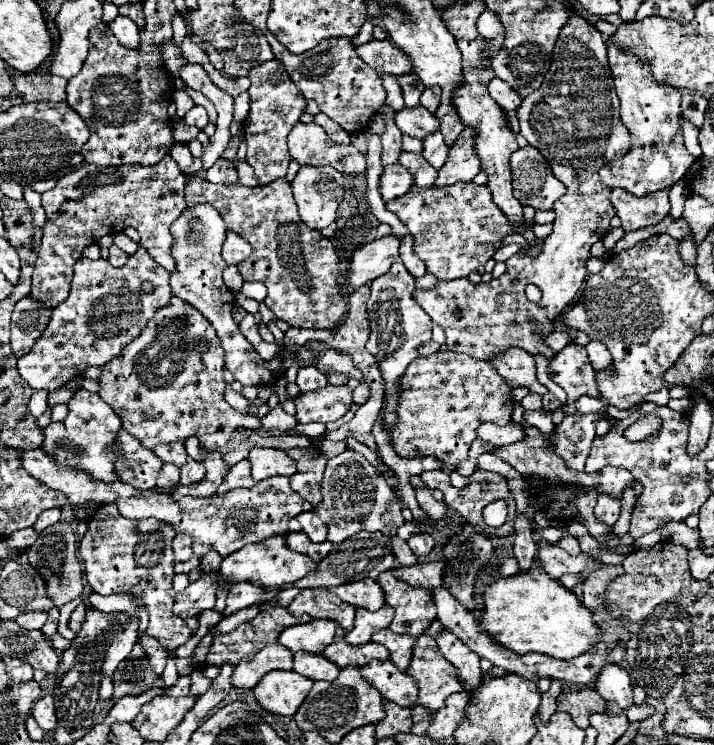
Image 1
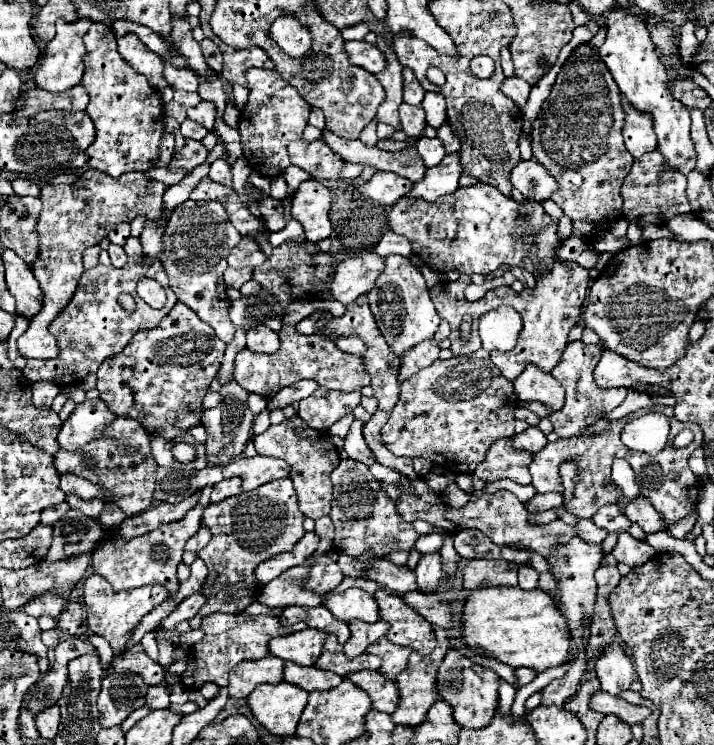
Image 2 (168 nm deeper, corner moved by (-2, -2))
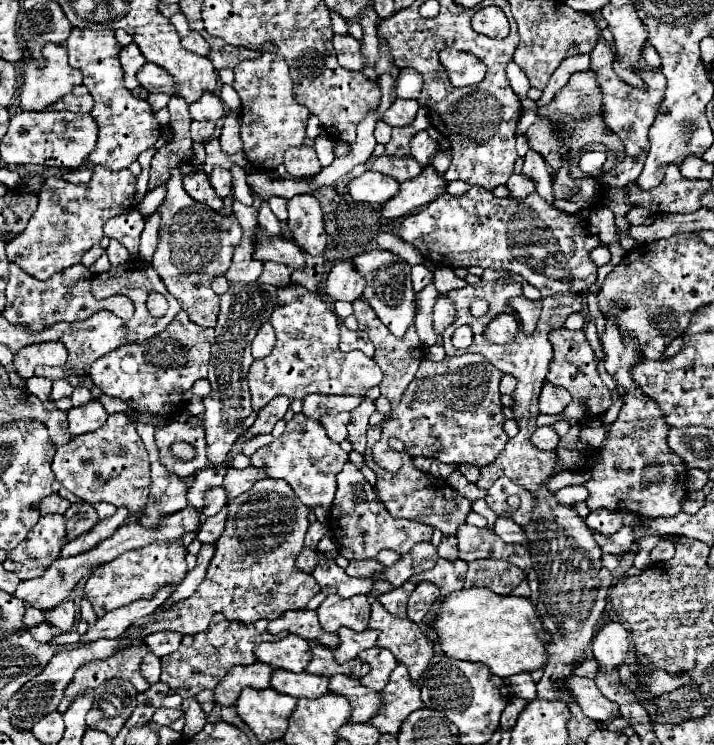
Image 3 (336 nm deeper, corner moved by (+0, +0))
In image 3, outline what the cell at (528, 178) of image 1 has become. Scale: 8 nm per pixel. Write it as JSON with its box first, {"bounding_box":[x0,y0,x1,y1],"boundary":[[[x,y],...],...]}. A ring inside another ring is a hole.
{"bounding_box":[506,174,534,200],"boundary":[[[512,174],[506,186],[510,190],[510,198],[518,198],[518,200],[526,198],[530,192],[534,192],[534,182],[522,174]]]}

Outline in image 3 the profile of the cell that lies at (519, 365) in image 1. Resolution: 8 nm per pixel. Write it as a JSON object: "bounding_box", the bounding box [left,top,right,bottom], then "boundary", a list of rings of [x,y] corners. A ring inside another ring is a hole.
{"bounding_box":[540,382,570,414],"boundary":[[[550,382],[544,384],[542,394],[540,394],[540,412],[542,414],[562,414],[568,402],[570,402],[570,392],[566,392],[566,388],[552,386]]]}

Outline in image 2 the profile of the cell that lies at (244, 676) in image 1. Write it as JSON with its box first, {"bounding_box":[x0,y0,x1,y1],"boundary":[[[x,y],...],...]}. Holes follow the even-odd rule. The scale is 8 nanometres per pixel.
{"bounding_box":[230,656,284,698],"boundary":[[[264,656],[260,662],[240,662],[234,666],[230,674],[230,696],[232,698],[248,698],[248,694],[258,684],[276,684],[282,682],[284,674],[284,660],[276,656]]]}

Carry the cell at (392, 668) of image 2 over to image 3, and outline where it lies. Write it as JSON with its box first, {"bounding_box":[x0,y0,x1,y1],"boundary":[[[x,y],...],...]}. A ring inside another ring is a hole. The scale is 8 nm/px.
{"bounding_box":[358,646,398,692],"boundary":[[[378,646],[360,652],[358,658],[370,666],[370,672],[364,678],[360,678],[360,684],[366,688],[372,688],[374,692],[380,692],[388,684],[392,670],[398,666],[394,654]]]}

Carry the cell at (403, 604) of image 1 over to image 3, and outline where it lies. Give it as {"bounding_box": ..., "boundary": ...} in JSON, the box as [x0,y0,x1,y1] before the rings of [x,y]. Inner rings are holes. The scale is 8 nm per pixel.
{"bounding_box":[368,602,434,682],"boundary":[[[374,602],[368,628],[380,632],[376,646],[390,650],[396,660],[408,668],[412,682],[424,674],[434,650],[420,624],[410,622],[408,618],[396,618],[386,612],[382,604]]]}

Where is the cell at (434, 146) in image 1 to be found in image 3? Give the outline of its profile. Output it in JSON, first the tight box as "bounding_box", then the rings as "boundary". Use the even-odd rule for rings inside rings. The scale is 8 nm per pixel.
{"bounding_box":[410,130,438,166],"boundary":[[[422,130],[412,136],[410,150],[420,166],[428,166],[428,160],[438,152],[438,142],[434,138],[430,138],[426,130]]]}

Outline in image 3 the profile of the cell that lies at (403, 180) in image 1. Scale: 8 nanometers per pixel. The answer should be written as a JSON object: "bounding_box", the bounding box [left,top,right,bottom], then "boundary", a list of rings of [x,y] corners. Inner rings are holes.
{"bounding_box":[348,172,400,204],"boundary":[[[364,172],[348,182],[348,194],[356,202],[384,204],[398,192],[398,186],[400,184],[390,176],[382,176],[380,172]]]}

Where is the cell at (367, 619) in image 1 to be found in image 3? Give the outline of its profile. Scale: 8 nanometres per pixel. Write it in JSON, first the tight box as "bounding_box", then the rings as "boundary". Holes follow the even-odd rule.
{"bounding_box":[332,628,378,664],"boundary":[[[340,628],[336,634],[340,638],[340,646],[336,650],[332,650],[332,652],[334,652],[334,658],[338,662],[342,662],[342,664],[352,660],[352,658],[356,658],[358,652],[376,646],[376,640],[378,640],[378,632],[376,630],[354,632],[350,628]]]}

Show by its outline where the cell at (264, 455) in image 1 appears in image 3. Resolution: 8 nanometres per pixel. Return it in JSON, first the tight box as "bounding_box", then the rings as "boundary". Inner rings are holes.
{"bounding_box":[222,466,266,500],"boundary":[[[248,466],[244,470],[228,468],[228,474],[224,478],[222,488],[228,492],[228,500],[234,500],[236,496],[240,496],[246,490],[250,490],[254,486],[254,482],[258,482],[262,478],[266,478],[264,468],[256,468],[256,466]]]}

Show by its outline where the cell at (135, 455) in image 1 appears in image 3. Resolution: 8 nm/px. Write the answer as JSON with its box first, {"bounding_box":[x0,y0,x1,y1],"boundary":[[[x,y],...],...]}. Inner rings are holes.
{"bounding_box":[52,412,150,514],"boundary":[[[122,412],[108,416],[108,422],[102,428],[74,436],[68,444],[58,446],[52,470],[56,480],[84,502],[126,506],[134,514],[146,508],[150,490],[148,452],[134,428],[134,422]]]}

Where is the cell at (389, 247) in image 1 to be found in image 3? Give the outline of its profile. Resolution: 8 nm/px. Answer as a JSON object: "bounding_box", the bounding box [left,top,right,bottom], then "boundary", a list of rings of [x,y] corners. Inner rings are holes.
{"bounding_box":[326,260,366,302],"boundary":[[[346,260],[346,262],[334,264],[334,268],[332,268],[332,272],[328,274],[328,280],[326,280],[326,292],[334,302],[336,300],[354,302],[354,300],[358,300],[362,296],[364,284],[366,282],[354,270],[352,262]]]}

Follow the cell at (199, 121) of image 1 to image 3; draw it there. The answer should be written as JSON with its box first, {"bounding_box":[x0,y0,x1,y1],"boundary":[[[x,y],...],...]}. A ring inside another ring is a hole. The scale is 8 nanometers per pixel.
{"bounding_box":[190,92,224,120],"boundary":[[[204,92],[204,96],[190,106],[192,120],[220,120],[224,116],[224,104],[214,92]]]}

